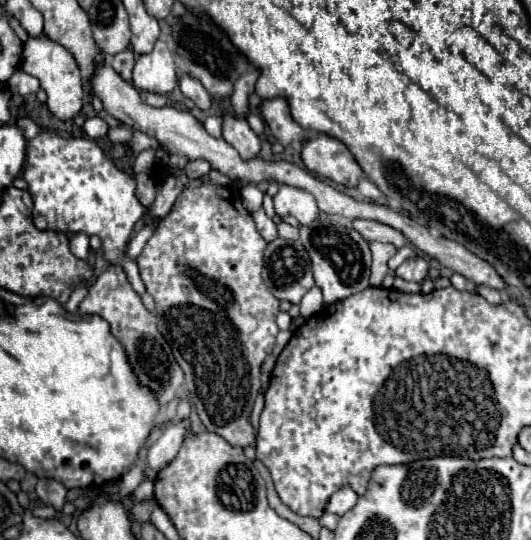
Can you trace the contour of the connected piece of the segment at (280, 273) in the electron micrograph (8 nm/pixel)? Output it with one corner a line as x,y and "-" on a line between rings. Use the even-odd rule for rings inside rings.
275,239
265,249
263,279
279,301
297,305
301,297
315,285
311,261
299,241

